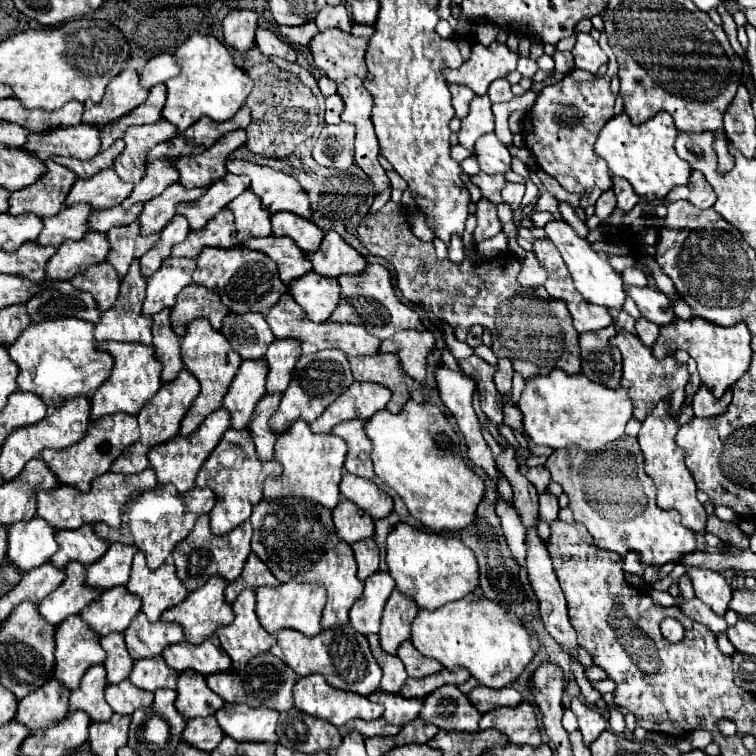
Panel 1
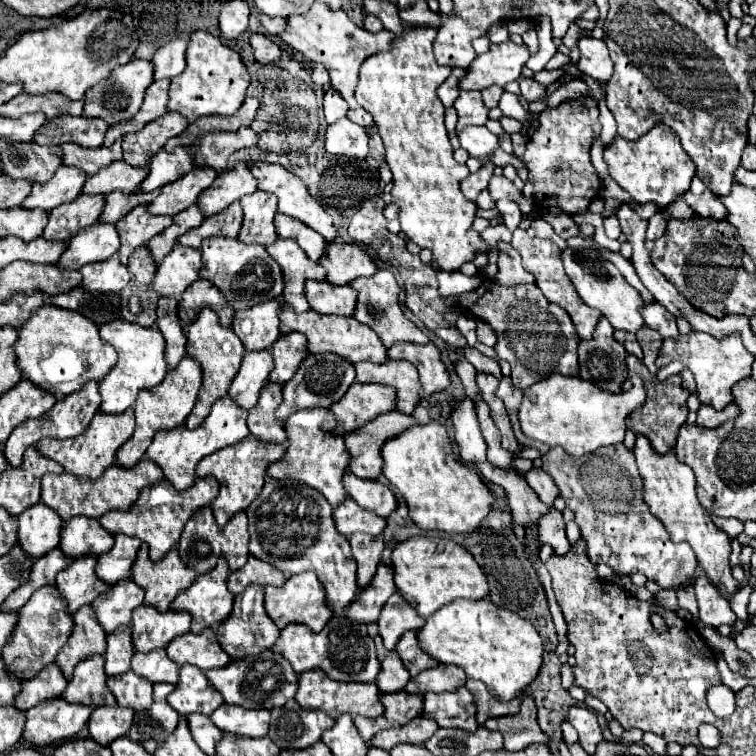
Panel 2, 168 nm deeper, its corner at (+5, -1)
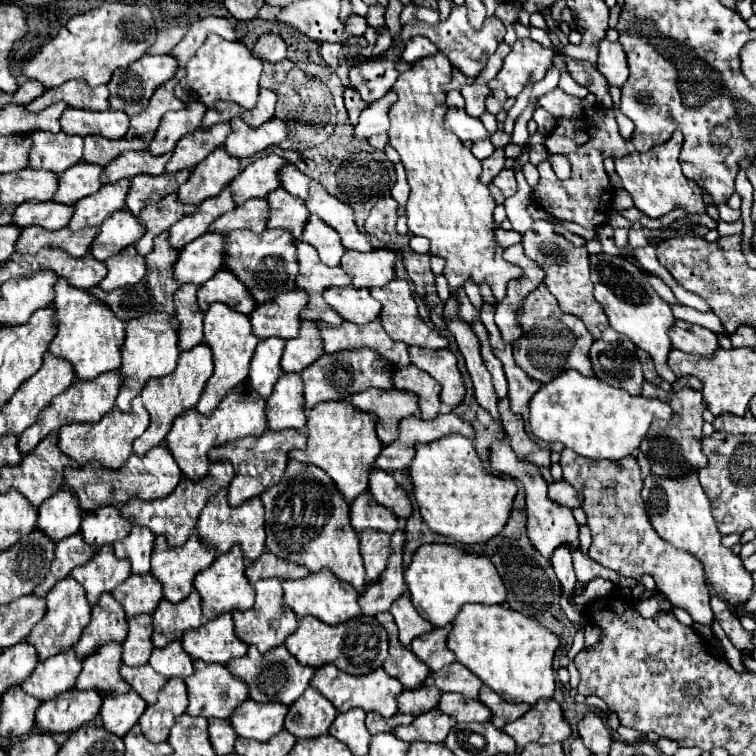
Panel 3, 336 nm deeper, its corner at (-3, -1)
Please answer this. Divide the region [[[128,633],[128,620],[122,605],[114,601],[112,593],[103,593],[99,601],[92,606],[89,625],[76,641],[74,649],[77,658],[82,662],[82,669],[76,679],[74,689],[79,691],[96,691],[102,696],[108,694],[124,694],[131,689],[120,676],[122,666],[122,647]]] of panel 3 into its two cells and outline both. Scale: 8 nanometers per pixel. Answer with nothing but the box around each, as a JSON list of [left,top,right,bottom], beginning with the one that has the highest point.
[[72,593,128,662],[74,644,131,696]]

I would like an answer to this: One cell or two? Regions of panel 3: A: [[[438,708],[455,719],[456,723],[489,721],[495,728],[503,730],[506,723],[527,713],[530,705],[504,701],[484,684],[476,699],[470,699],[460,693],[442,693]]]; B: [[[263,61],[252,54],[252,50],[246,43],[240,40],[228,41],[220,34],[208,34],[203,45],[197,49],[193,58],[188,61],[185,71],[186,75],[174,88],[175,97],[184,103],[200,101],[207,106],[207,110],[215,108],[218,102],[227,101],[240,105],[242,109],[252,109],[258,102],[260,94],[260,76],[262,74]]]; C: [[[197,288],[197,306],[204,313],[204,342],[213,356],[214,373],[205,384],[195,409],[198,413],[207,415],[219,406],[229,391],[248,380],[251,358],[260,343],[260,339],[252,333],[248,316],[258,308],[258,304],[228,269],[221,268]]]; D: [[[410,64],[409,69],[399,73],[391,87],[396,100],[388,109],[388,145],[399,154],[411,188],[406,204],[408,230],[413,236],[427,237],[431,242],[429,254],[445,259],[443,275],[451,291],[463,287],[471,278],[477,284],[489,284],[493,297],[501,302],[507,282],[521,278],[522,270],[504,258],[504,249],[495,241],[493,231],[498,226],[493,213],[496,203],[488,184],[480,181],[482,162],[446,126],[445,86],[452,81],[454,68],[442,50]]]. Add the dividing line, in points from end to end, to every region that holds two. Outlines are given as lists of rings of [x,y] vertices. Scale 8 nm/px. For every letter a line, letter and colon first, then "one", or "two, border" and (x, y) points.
A: two, border (478, 697), (490, 710), (490, 721)
B: one
C: two, border (206, 313), (208, 307), (213, 302), (222, 302), (248, 315)
D: one

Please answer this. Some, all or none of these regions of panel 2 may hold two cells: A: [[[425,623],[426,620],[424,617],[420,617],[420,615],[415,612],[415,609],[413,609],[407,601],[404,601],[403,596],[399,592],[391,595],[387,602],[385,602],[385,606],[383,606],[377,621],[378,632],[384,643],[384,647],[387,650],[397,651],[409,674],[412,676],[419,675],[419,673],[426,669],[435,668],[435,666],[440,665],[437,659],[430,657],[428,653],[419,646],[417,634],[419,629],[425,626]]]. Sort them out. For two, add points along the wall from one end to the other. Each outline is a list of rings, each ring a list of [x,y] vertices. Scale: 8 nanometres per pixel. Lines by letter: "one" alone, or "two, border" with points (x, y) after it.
A: two, border (418, 631), (406, 631), (400, 637), (394, 649)

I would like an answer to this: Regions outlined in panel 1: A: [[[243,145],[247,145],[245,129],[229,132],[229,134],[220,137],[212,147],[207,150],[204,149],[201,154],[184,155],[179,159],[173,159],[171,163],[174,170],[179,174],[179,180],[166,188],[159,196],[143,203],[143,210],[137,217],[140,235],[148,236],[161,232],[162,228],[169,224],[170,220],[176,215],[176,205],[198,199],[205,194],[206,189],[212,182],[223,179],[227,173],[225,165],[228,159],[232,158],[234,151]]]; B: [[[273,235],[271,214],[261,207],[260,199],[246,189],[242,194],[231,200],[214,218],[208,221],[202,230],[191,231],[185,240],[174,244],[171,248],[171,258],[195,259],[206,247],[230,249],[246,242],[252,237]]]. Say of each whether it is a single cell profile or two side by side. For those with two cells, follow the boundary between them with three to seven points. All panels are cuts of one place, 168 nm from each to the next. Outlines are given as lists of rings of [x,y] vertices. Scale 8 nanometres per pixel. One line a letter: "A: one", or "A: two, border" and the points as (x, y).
A: two, border (177, 180), (187, 188), (198, 186), (205, 189)
B: two, border (226, 207), (233, 215), (235, 235), (239, 243)

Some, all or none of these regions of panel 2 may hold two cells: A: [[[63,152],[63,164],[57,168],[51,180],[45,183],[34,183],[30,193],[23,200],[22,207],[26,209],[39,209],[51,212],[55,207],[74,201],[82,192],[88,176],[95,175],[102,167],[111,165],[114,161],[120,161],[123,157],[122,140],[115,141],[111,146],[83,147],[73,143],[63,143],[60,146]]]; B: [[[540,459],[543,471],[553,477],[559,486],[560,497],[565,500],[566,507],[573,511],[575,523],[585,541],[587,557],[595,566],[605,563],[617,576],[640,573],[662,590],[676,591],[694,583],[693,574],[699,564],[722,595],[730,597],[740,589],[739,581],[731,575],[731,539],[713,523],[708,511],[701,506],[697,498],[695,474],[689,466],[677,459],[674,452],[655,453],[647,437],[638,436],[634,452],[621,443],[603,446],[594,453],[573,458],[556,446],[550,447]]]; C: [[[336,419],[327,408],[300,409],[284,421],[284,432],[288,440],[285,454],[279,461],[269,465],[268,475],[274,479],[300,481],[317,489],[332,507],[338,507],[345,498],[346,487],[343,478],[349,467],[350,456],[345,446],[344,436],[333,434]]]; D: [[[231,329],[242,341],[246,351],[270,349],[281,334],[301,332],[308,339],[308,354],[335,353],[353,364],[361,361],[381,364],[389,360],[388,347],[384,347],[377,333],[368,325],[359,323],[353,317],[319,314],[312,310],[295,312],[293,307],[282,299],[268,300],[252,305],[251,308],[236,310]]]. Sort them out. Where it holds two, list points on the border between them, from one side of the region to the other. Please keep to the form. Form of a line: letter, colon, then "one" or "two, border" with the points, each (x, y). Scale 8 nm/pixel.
A: two, border (61, 164), (80, 168), (88, 175)
B: two, border (634, 452), (642, 482), (642, 500), (675, 543), (685, 541), (691, 547), (698, 563)
C: one
D: two, border (285, 303), (279, 314), (279, 330), (281, 333)

